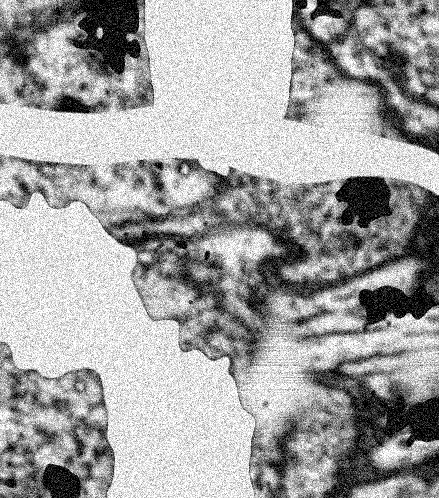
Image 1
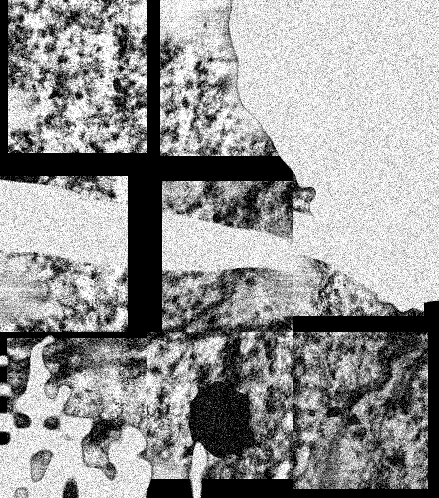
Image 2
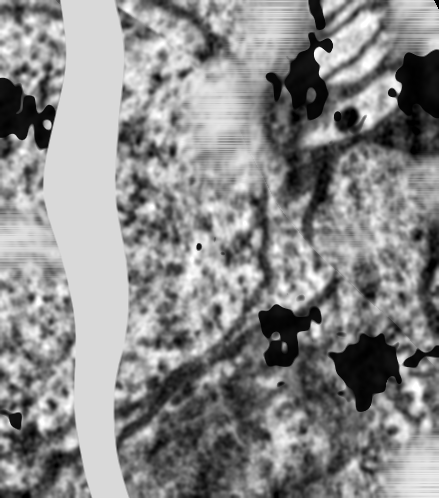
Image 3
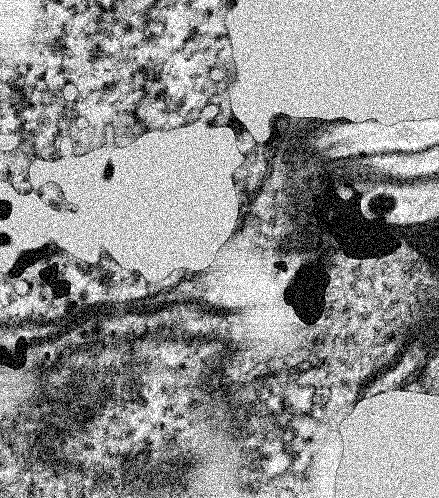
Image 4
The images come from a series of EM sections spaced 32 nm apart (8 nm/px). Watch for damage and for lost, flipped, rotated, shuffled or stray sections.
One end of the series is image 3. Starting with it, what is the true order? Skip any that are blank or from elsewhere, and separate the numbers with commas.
3, 4, 2, 1

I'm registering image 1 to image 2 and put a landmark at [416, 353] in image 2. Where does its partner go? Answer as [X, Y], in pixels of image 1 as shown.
[420, 104]

